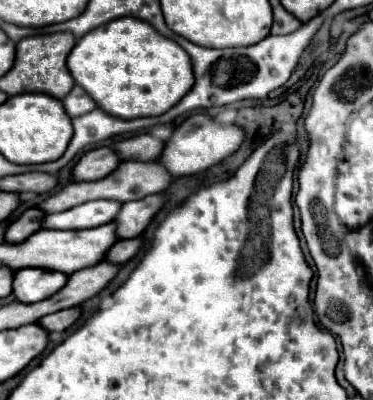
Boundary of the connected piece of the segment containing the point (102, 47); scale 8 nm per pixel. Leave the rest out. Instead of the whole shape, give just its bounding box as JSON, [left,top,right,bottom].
[67,18,193,120]

